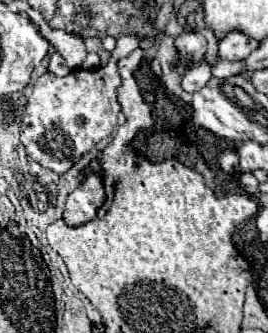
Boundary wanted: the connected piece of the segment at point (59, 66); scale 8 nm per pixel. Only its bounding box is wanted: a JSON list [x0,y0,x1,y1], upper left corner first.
[48,53,70,77]

